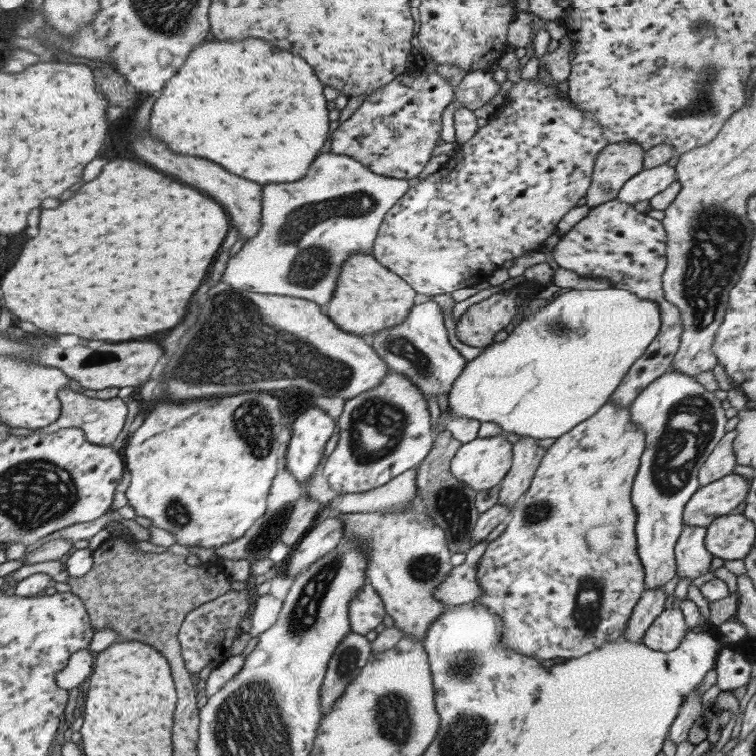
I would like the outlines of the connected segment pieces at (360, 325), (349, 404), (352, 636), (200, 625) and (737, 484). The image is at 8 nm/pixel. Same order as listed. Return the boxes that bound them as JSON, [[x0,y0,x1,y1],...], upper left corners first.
[[327,253,418,336],[323,370,435,493],[321,630,372,718],[177,589,250,674],[683,473,750,528]]

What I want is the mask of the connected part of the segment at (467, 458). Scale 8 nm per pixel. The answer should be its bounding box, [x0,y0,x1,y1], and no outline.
[450,434,513,490]

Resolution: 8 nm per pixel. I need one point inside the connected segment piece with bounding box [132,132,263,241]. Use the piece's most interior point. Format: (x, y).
(242, 199)

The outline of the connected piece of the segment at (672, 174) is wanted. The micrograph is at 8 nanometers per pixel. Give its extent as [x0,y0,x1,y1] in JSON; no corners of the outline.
[617,159,677,206]

